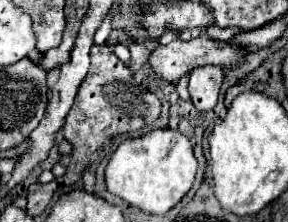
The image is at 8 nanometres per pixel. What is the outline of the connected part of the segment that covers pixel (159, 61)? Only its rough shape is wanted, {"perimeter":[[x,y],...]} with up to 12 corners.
{"perimeter":[[174,40],[150,52],[148,66],[178,82],[196,66],[236,66],[240,48],[210,40]]}

